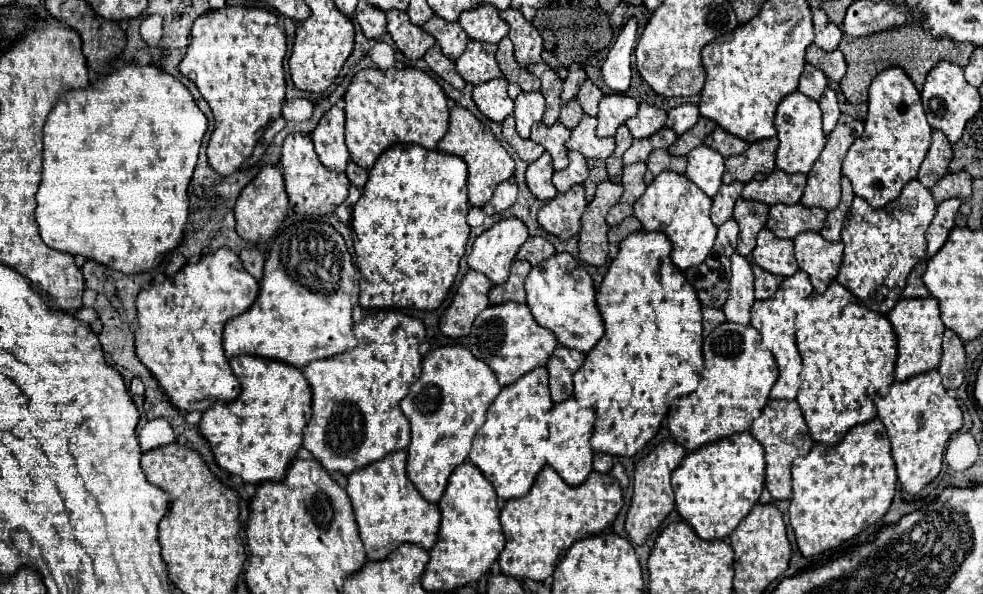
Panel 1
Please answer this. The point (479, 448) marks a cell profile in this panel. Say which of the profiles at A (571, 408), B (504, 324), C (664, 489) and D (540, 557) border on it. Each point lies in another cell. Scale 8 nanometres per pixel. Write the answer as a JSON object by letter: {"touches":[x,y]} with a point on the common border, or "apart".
{"A":{"touches":[549,434]},"B":{"touches":[522,375]},"C":"apart","D":{"touches":[531,485]}}

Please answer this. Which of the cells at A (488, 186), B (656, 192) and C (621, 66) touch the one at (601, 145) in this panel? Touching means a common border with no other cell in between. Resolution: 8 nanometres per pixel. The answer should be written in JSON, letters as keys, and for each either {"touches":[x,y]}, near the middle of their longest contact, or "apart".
{"A":"apart","B":"apart","C":"apart"}

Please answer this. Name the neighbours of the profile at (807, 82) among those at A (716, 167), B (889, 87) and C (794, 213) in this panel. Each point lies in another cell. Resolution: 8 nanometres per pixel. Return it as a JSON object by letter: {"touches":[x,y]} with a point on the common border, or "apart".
{"A":"apart","B":"apart","C":"apart"}

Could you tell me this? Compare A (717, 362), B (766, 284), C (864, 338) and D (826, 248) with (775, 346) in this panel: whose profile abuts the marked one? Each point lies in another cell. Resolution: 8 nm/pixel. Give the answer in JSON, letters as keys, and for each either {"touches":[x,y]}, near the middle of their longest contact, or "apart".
{"A":{"touches":[771,353]},"B":{"touches":[773,292]},"C":{"touches":[795,341]},"D":{"touches":[808,276]}}

